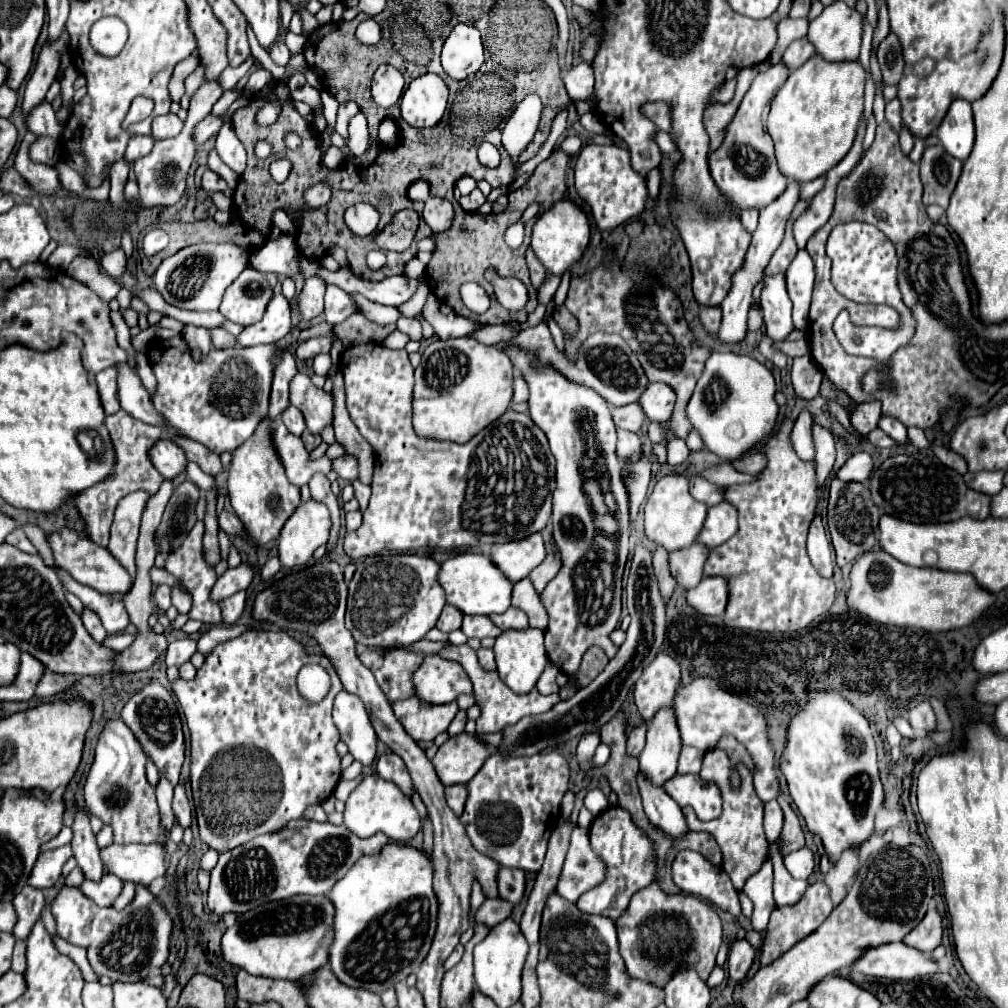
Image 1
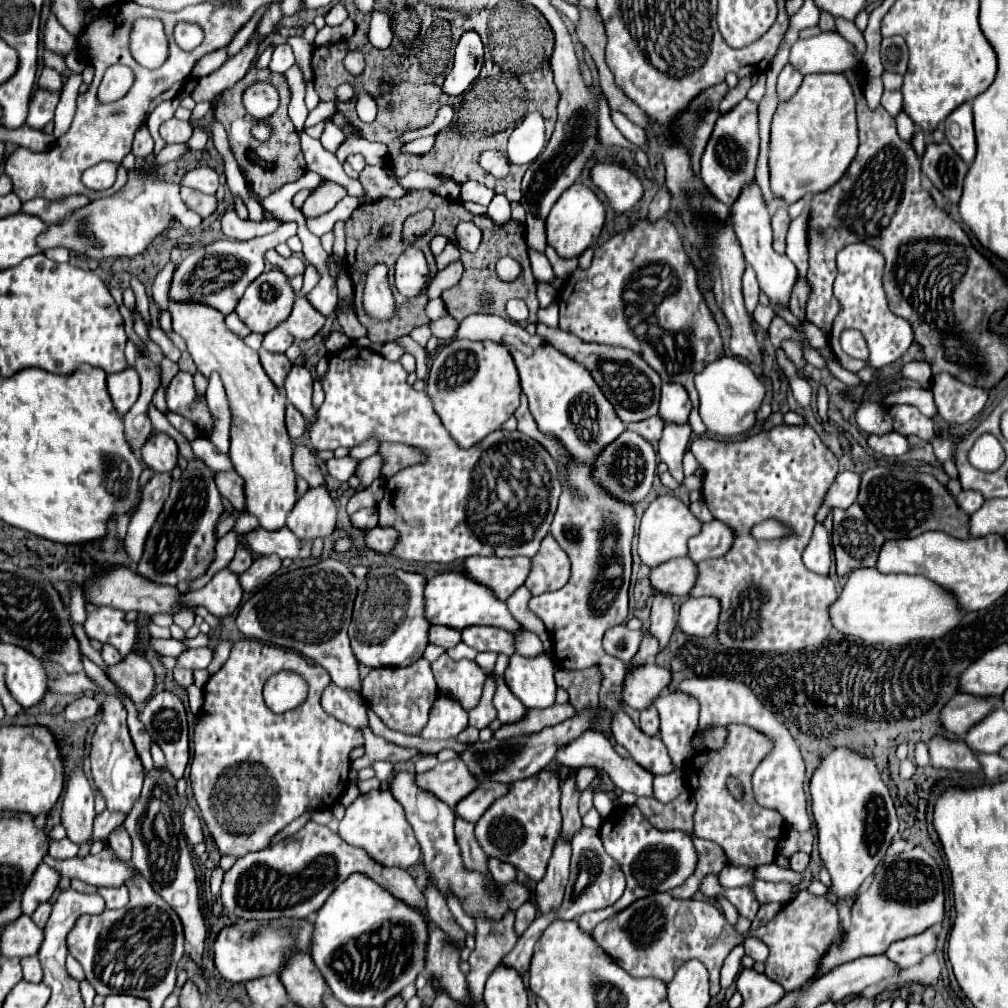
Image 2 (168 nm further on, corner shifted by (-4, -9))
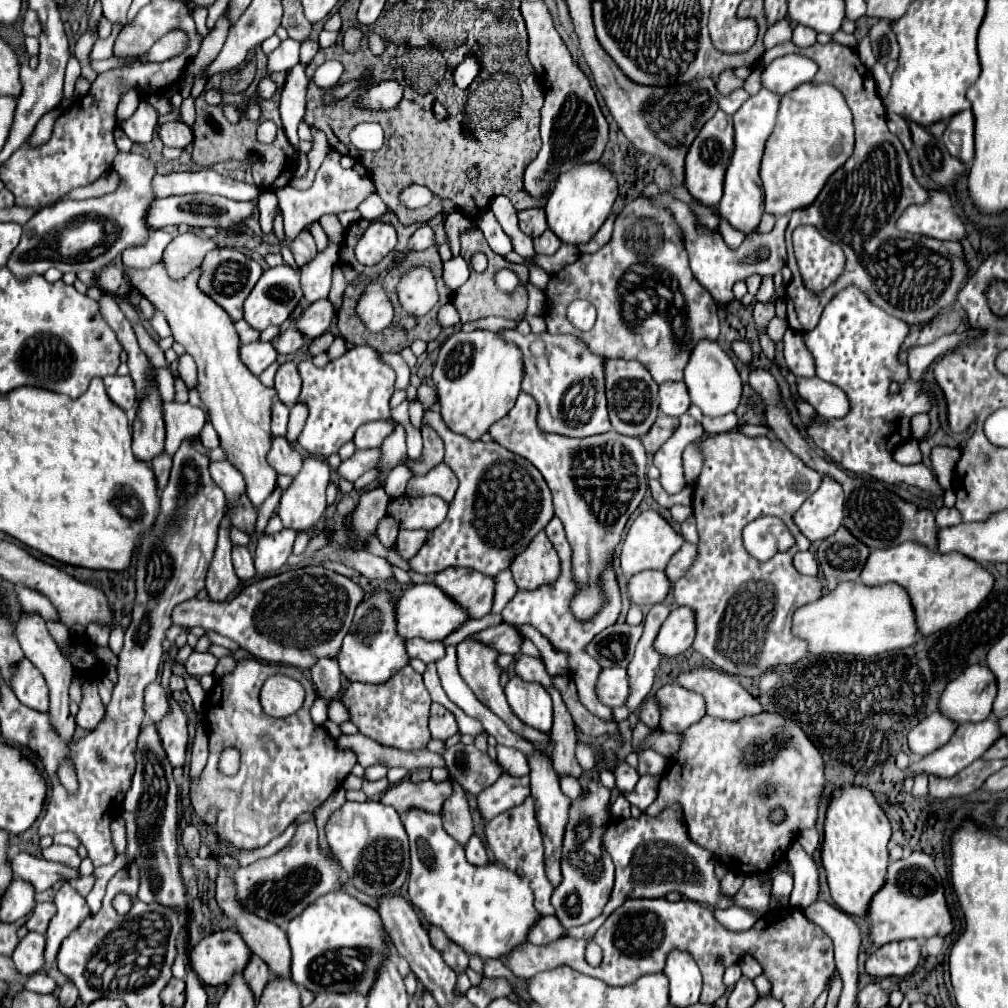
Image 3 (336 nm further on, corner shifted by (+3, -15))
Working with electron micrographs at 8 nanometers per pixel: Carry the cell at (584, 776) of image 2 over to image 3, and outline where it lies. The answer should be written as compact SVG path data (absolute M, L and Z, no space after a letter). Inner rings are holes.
M576 748L576 758L582 766L584 772L594 772L596 770L596 760L588 748Z

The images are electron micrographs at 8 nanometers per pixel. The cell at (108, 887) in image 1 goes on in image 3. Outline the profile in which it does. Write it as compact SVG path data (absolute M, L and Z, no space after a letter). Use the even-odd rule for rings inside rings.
M64 882L62 888L56 892L54 904L56 904L56 914L50 920L50 926L46 932L46 950L44 950L46 966L56 964L56 956L62 940L74 928L78 928L78 924L82 924L86 916L90 916L90 908L86 900L74 888L70 888L68 882Z

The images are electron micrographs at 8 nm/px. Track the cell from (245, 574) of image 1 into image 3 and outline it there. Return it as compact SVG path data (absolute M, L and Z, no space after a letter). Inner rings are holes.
M282 530L272 536L262 536L258 540L256 556L254 556L254 566L258 576L270 576L276 574L292 554L292 544L294 544L296 532L294 530Z

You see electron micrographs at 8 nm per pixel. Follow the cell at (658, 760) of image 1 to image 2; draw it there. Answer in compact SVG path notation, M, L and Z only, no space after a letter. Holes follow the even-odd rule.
M665 690L653 700L653 706L661 716L659 736L665 742L675 768L681 770L693 756L691 738L699 726L699 702L685 692Z

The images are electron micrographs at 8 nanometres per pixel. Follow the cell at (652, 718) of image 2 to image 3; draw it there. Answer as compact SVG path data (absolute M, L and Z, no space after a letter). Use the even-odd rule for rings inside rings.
M646 698L638 710L638 718L642 724L650 726L650 728L656 728L658 726L658 718L660 718L660 712L658 712L658 706L654 704L652 698Z

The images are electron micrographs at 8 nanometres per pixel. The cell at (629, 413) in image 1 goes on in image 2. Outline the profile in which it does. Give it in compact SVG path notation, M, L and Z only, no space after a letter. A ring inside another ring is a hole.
M653 416L653 418L647 418L647 420L641 420L633 426L629 426L629 430L635 430L639 432L641 436L645 436L649 442L659 442L661 438L661 432L663 432L663 426L665 426L665 420L659 418L659 416Z

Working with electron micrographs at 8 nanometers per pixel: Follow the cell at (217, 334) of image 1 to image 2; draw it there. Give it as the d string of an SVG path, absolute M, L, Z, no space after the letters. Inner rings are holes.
M171 300L169 312L173 330L185 338L197 370L207 380L211 372L217 372L225 386L231 410L229 458L237 474L245 480L247 512L257 516L265 530L279 530L285 526L285 518L297 502L295 472L291 466L293 442L285 428L285 394L265 374L259 354L225 326L225 316L217 308L199 302Z

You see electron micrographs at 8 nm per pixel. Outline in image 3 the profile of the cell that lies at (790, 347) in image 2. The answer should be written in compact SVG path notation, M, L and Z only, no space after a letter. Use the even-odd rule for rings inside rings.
M774 318L774 320L768 324L768 336L772 338L774 344L782 342L782 336L784 336L786 328L788 328L788 324L786 324L786 320L782 320L782 318Z

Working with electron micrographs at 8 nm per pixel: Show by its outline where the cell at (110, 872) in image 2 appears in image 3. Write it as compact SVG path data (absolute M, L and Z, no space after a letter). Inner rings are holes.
M20 852L12 858L12 870L14 878L30 880L36 888L36 892L44 892L52 888L56 882L66 882L70 878L78 878L80 870L78 868L66 868L66 864L58 862L48 862L44 858Z

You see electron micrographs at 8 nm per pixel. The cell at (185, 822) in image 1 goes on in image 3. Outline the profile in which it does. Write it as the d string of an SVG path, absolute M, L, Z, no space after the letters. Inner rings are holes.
M186 826L184 830L182 830L182 846L186 848L186 854L190 856L190 858L194 858L196 854L198 854L198 848L200 848L200 834L198 834L198 830L196 830L196 826Z

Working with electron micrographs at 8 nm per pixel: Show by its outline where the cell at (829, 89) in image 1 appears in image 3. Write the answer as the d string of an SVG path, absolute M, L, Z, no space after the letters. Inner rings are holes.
M800 84L780 102L776 128L766 142L760 166L766 212L774 216L810 206L830 178L854 152L852 114L844 96L830 84Z

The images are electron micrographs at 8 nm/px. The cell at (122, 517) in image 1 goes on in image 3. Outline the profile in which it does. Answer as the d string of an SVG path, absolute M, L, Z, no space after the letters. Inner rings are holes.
M166 452L152 460L152 470L154 470L154 476L156 476L158 492L162 492L166 488L166 482L168 482L168 476L170 476L170 468L172 468L172 458Z

